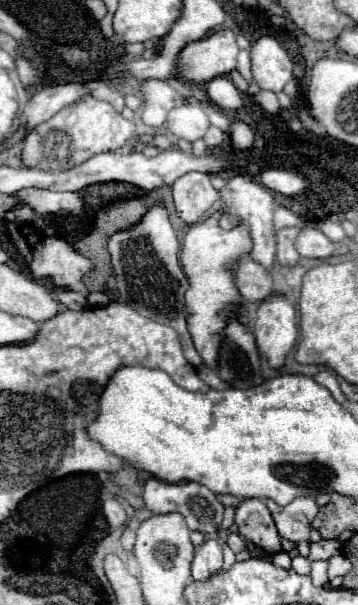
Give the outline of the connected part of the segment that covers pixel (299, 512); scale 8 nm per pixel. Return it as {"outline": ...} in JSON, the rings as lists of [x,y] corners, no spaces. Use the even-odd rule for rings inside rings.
{"outline":[[[296,497],[288,505],[276,505],[272,499],[266,501],[280,537],[296,543],[302,557],[310,553],[310,523],[318,513],[314,497]]]}

